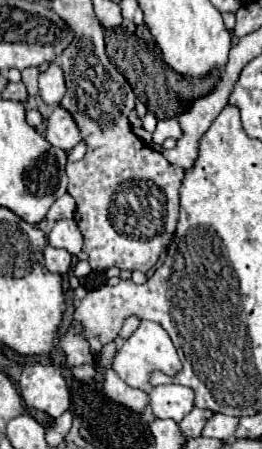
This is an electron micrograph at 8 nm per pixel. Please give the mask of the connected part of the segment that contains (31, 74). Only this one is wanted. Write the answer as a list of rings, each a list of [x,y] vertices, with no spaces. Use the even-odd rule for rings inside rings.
[[[29,67],[29,69],[23,69],[21,71],[21,75],[23,75],[23,83],[25,83],[25,87],[27,87],[27,91],[29,91],[29,95],[33,97],[33,95],[37,95],[37,77],[39,77],[39,69],[37,67]]]

